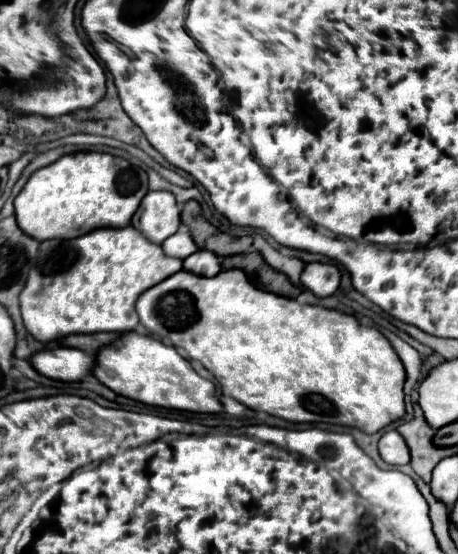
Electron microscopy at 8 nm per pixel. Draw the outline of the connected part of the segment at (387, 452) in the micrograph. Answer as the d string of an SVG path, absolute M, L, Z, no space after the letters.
M397 430L385 432L381 436L381 440L379 440L379 454L391 466L409 464L409 448L405 446L405 440L401 438L401 434Z

